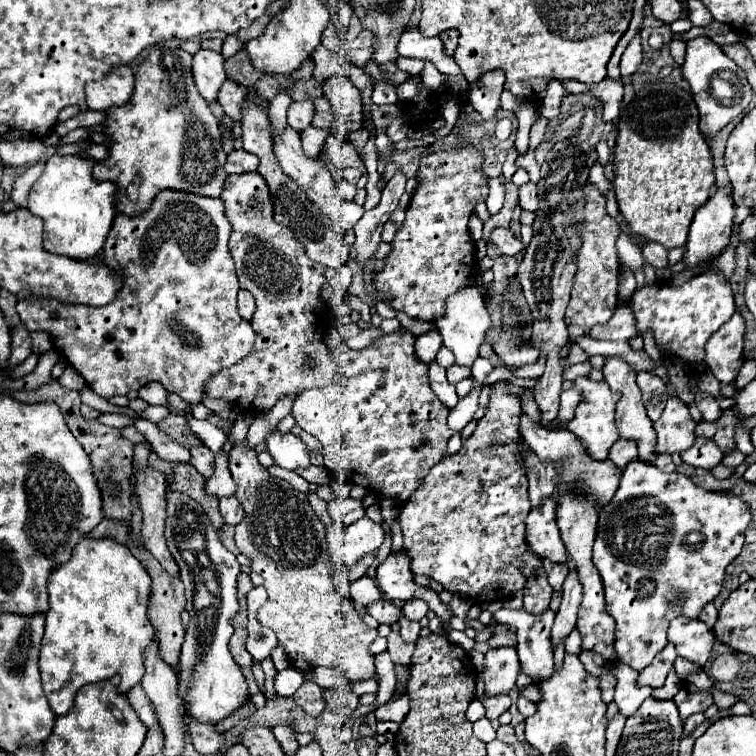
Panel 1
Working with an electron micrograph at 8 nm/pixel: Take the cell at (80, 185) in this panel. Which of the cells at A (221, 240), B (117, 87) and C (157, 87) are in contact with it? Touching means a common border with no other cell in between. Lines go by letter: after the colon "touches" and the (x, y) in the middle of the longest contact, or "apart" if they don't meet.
A: touches (108, 232)
B: apart
C: touches (104, 181)

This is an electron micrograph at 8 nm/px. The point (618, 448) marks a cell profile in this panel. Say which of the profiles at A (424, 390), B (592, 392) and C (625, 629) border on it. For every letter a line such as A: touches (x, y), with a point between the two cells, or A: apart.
A: apart
B: touches (612, 445)
C: touches (628, 463)

